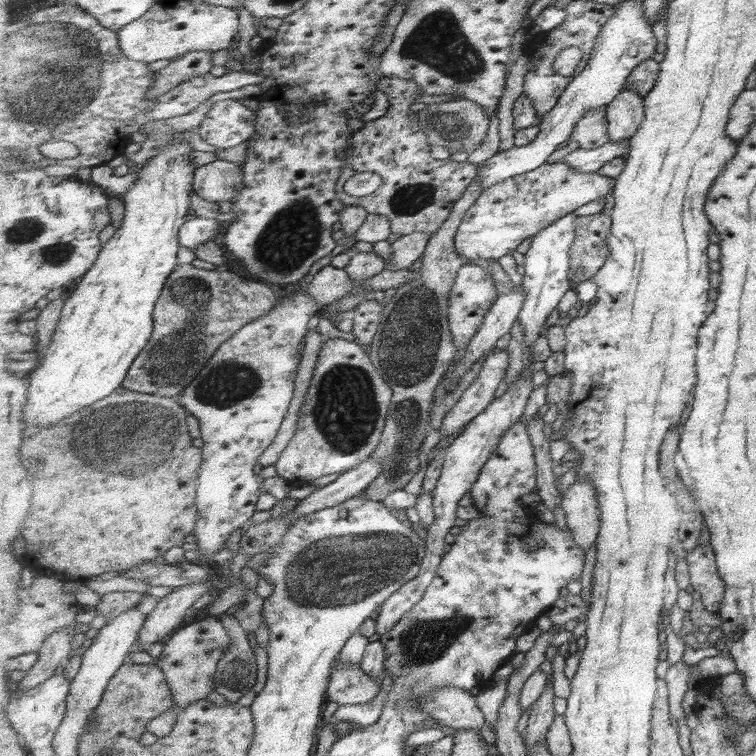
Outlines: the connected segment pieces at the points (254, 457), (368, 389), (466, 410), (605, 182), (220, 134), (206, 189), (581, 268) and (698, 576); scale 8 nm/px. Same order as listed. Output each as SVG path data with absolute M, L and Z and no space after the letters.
M325 265L309 286L291 288L291 295L275 305L269 314L246 324L235 336L223 343L211 357L210 362L183 391L178 401L197 418L200 428L200 440L203 440L204 456L202 471L198 477L198 522L194 531L195 550L199 550L200 562L207 562L215 567L211 556L217 554L229 540L230 534L241 528L247 520L251 521L257 511L257 500L263 493L262 484L255 466L260 462L260 456L274 443L282 422L290 410L294 397L298 368L302 357L299 357L301 340L307 336L307 324L311 316L321 316L325 308L333 302L338 302L344 296L356 289L354 280L344 269Z
M326 338L300 410L298 431L275 464L278 476L287 481L311 483L313 480L323 480L323 476L343 475L357 469L363 461L370 459L382 439L393 396L394 389L378 371L367 348L355 340Z
M493 349L486 358L486 363L478 379L463 393L459 402L448 412L443 426L437 428L442 437L451 441L463 431L476 416L479 416L495 400L495 390L501 380L506 378L510 354L508 349Z
M563 162L545 163L531 172L503 180L485 189L467 211L466 218L458 228L456 250L464 260L512 255L523 240L534 237L577 208L607 196L615 185L616 179L599 171L584 173Z
M228 97L217 100L196 131L205 142L215 148L231 148L256 136L256 112L243 106L237 99Z
M217 159L194 172L193 190L213 202L232 202L244 187L242 166Z
M600 212L576 218L576 239L570 255L569 276L573 284L593 278L611 256L608 243L611 215Z
M711 544L695 548L686 559L690 582L702 596L702 603L711 614L721 611L726 596L726 582L718 569L715 550Z

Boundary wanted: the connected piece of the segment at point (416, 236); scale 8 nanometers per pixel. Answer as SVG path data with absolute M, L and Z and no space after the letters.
M423 231L399 237L391 244L392 258L386 263L386 269L391 272L410 269L417 258L422 258L431 237L429 233Z

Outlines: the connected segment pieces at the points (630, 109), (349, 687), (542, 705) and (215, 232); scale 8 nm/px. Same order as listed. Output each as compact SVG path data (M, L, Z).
M626 87L608 104L608 130L611 141L631 140L641 128L645 115L645 99L636 90Z
M337 658L325 695L328 701L343 706L367 704L378 695L378 691L380 681L369 676L361 664L344 663Z
M547 687L539 700L533 705L526 726L524 736L526 747L537 747L541 742L546 742L546 736L555 720L555 692L553 687Z
M195 216L183 224L178 237L181 245L196 250L204 242L220 242L224 228L225 224L217 221L217 219Z

